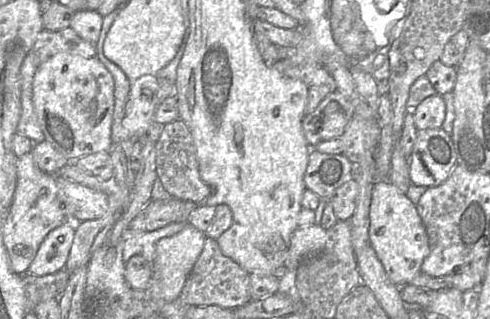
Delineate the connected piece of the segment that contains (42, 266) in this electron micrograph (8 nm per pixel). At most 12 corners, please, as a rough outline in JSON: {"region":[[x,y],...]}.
{"region":[[74,224],[51,230],[26,273],[45,276],[65,268]]}

